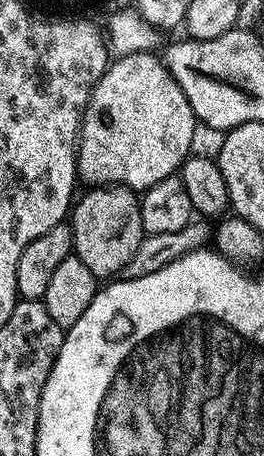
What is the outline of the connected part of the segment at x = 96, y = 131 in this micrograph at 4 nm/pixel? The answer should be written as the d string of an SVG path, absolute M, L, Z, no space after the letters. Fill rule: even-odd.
M138 53L114 58L93 87L81 117L77 152L77 169L80 178L84 182L86 179L86 184L120 185L144 193L159 181L170 178L194 150L193 134L199 128L199 120L183 89L179 89L173 79L173 74L166 69L160 58L155 59L153 56L151 53Z

